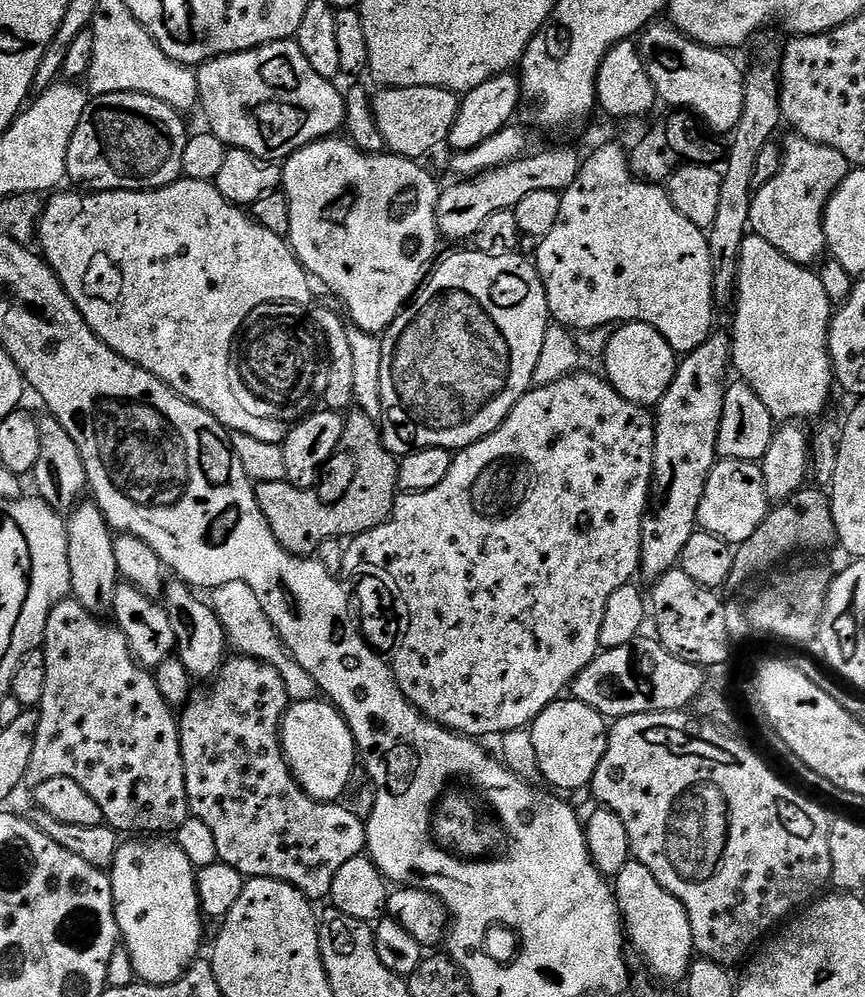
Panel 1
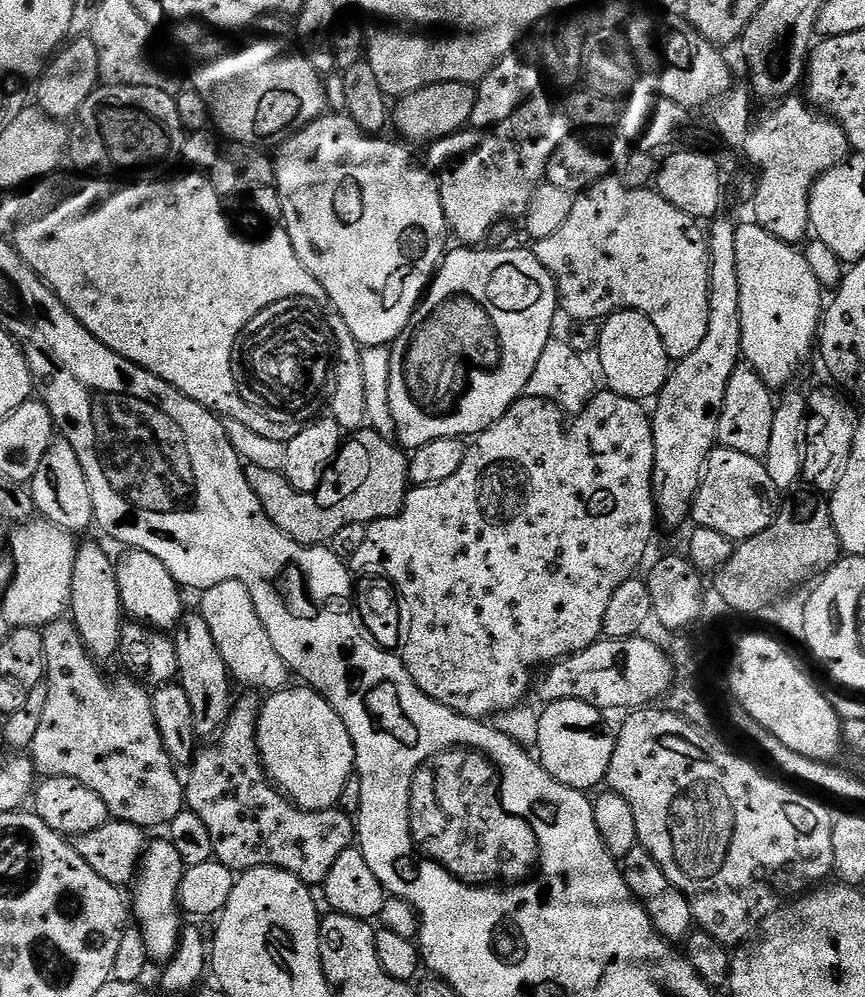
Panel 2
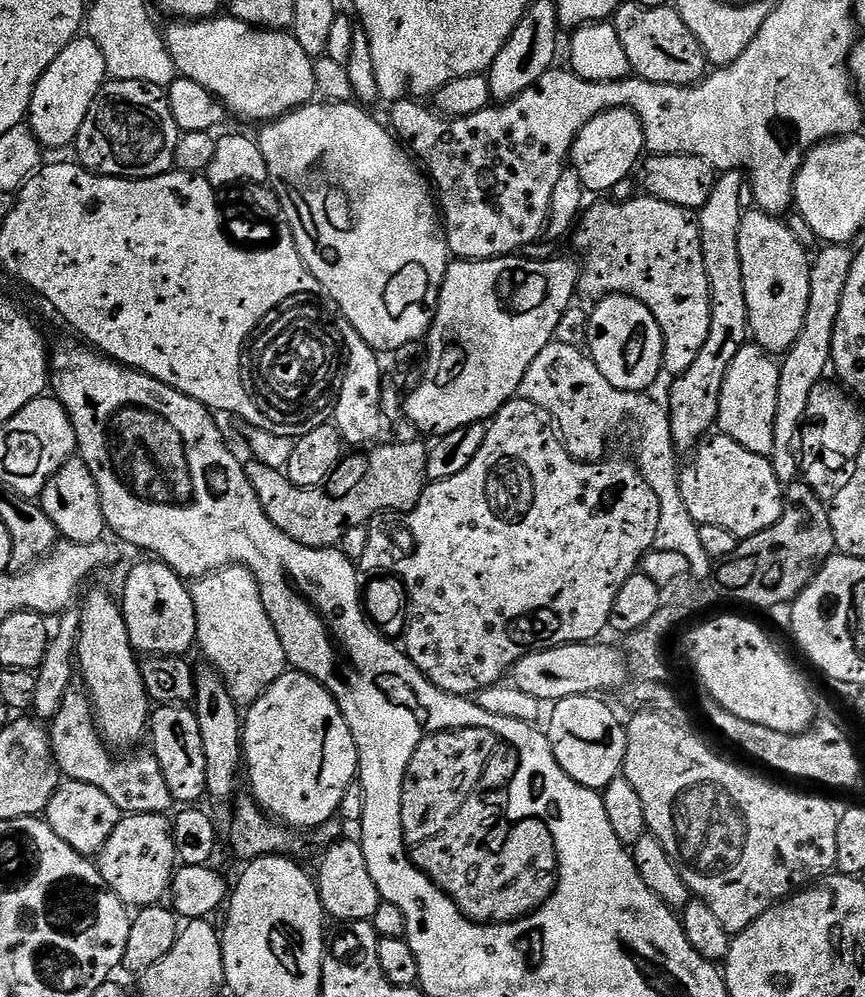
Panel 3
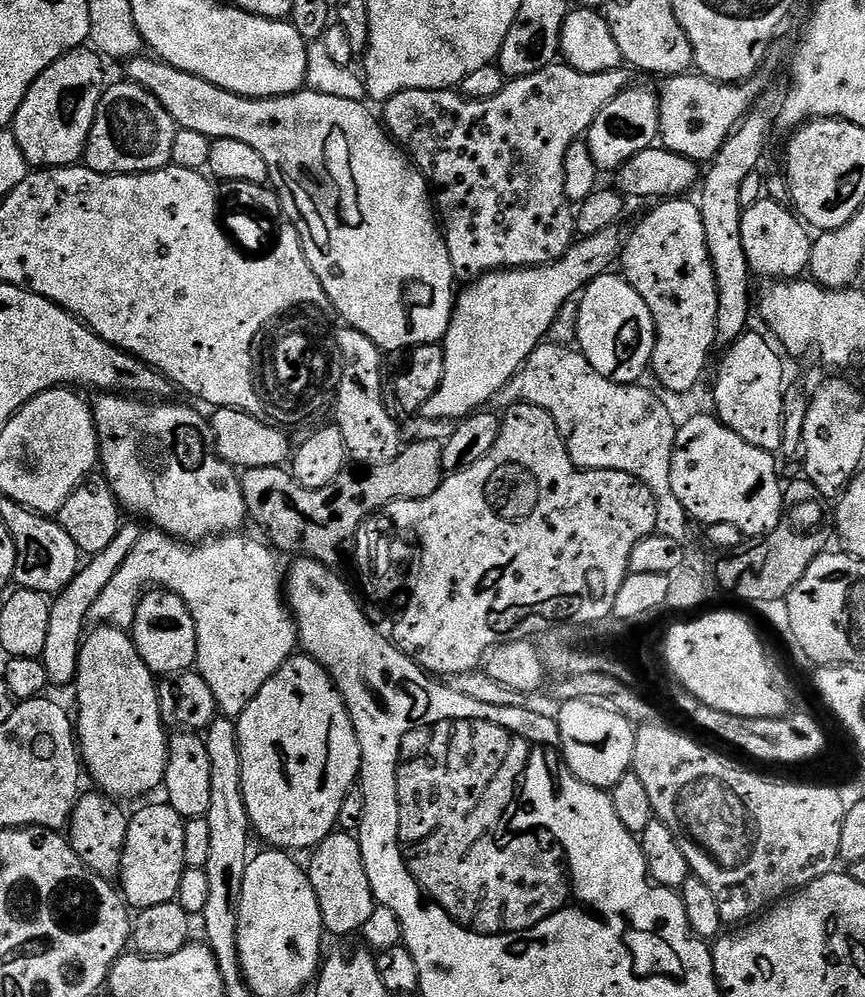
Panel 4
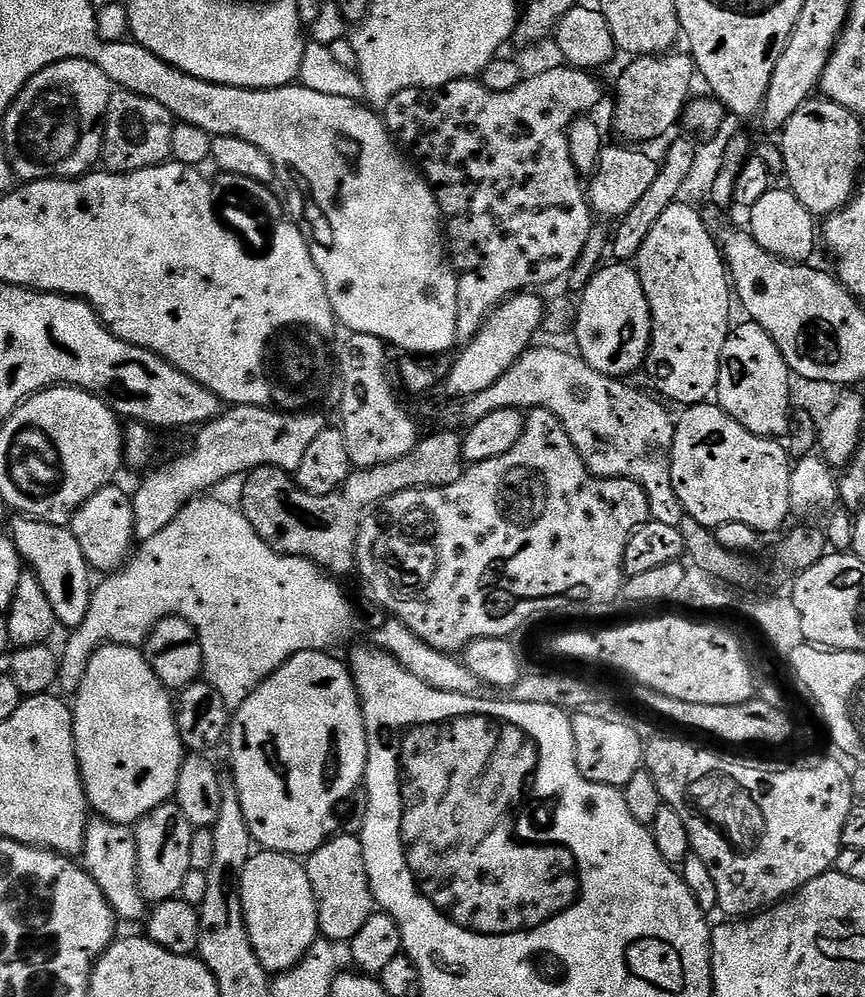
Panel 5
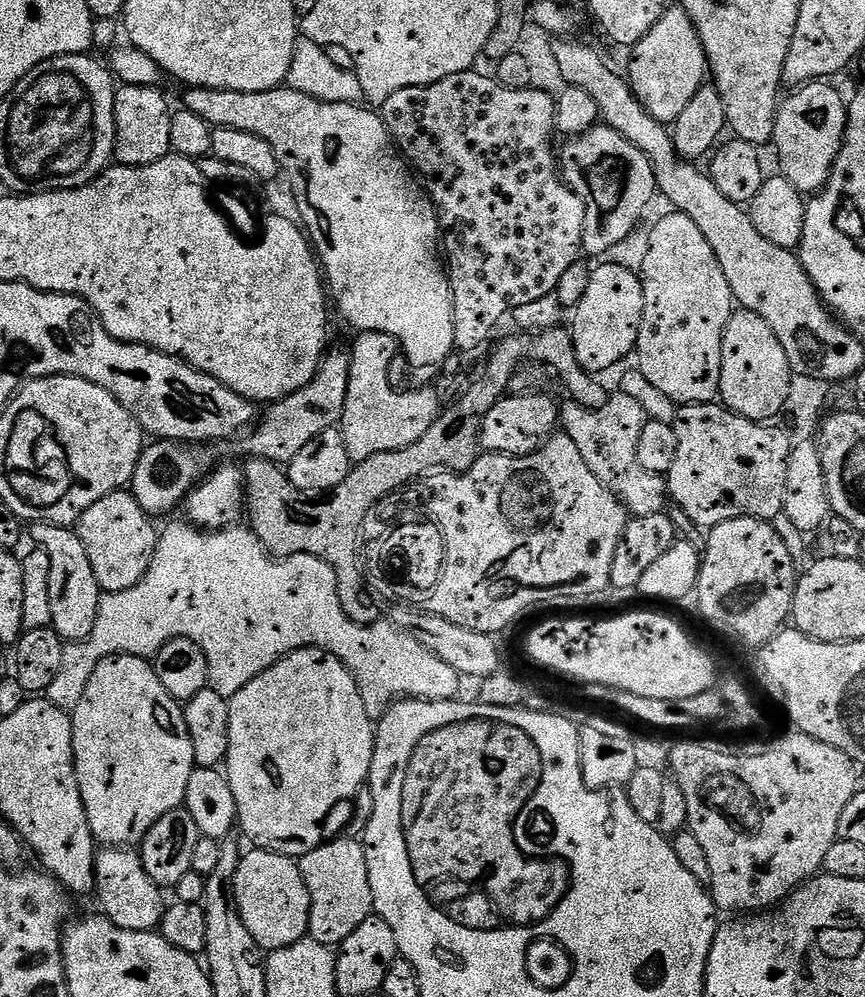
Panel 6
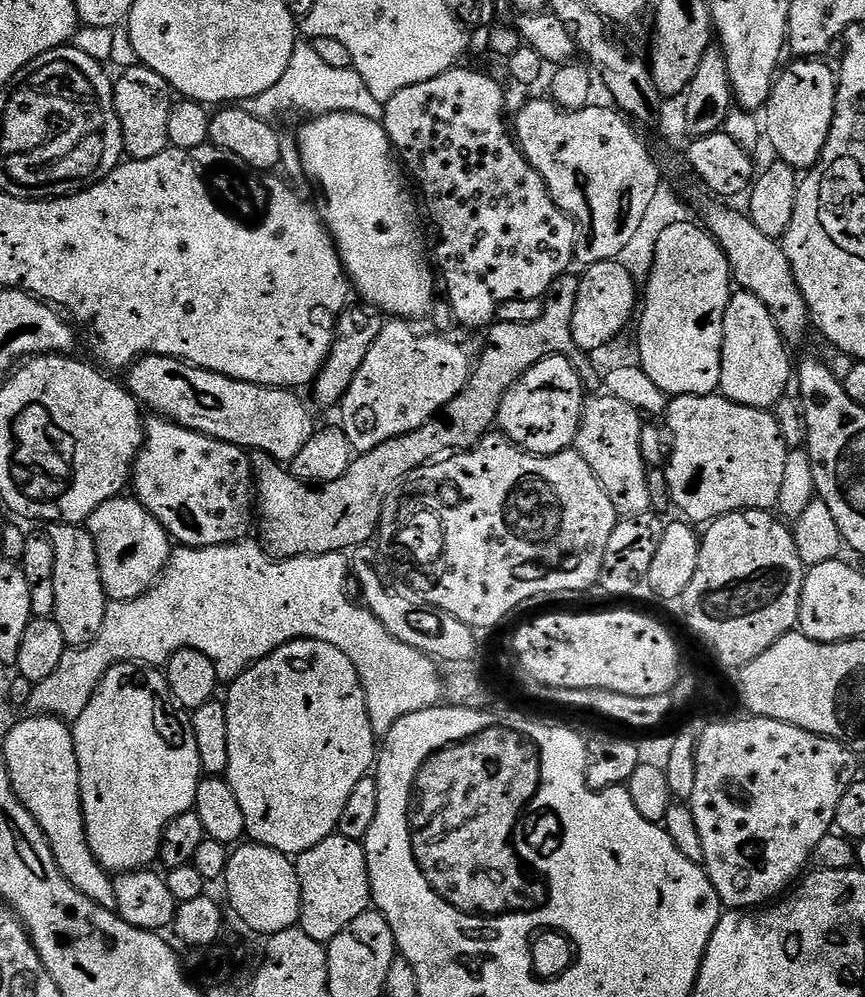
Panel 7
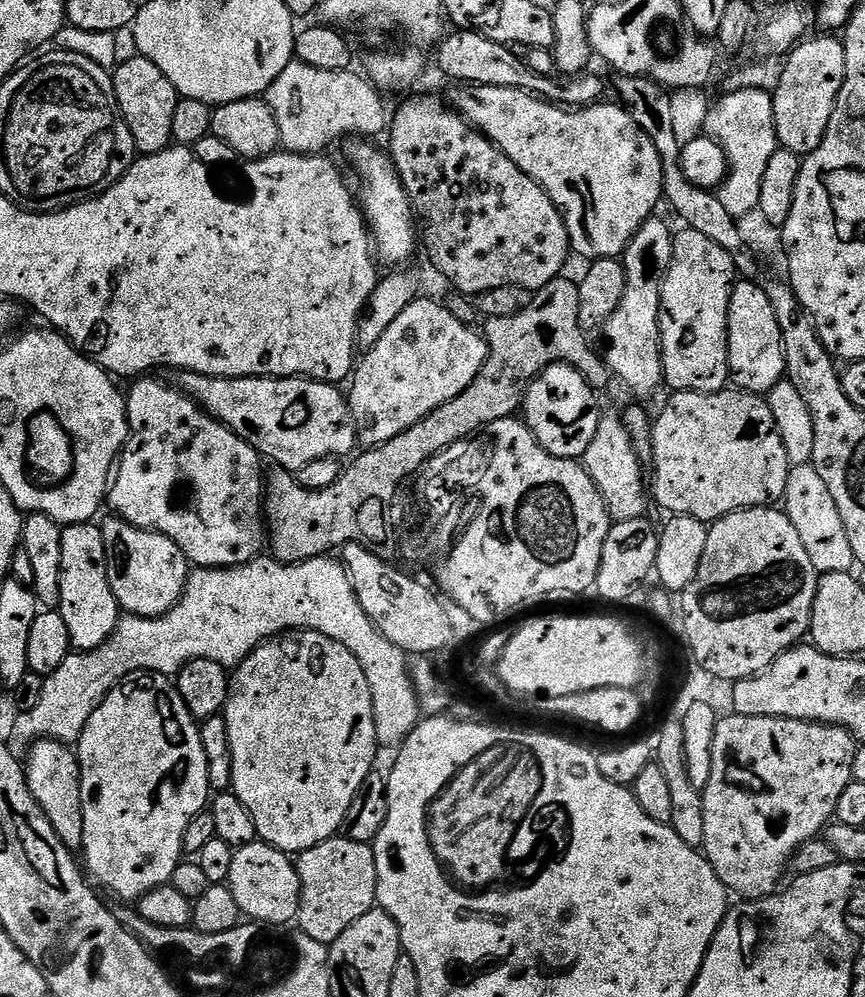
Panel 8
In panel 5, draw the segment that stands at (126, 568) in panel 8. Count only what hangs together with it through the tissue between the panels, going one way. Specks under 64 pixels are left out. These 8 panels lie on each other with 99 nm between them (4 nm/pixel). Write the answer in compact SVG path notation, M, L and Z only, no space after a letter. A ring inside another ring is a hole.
M109 486L98 490L94 498L90 498L72 516L70 525L74 538L78 538L78 546L82 546L82 554L86 558L89 569L100 574L111 574L124 567L130 559L134 548L134 510L131 495L117 486Z

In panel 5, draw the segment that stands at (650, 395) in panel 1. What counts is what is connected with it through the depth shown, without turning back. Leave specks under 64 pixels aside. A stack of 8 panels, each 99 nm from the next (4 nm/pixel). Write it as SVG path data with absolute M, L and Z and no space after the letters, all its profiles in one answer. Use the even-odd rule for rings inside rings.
M628 262L605 263L590 278L583 292L578 296L576 309L576 326L574 337L579 355L583 356L591 368L598 370L603 376L628 378L631 372L636 372L645 367L648 359L648 343L652 341L652 315L646 294L642 290L640 275L635 267Z

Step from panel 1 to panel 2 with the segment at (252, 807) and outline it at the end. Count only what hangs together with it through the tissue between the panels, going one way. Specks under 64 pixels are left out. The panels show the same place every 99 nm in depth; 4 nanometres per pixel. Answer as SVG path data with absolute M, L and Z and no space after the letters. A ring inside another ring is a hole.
M244 694L232 705L232 713L224 723L224 731L215 737L209 748L201 747L190 765L192 773L186 776L184 798L187 811L198 814L210 830L210 842L214 842L213 857L221 864L239 874L252 868L281 868L294 874L309 886L323 885L330 874L330 866L338 862L338 854L353 847L356 840L356 826L353 817L343 810L308 812L292 803L271 780L260 761L256 741L256 727L260 721L261 701L255 695Z

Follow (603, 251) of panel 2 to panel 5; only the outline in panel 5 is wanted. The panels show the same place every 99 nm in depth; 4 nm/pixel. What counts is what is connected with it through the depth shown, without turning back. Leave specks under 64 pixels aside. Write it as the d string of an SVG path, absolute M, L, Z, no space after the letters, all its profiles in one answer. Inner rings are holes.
M684 203L671 204L666 214L654 222L654 230L646 234L642 250L634 257L634 267L640 275L652 315L652 341L648 343L646 373L665 401L691 406L705 403L715 393L722 346L726 346L730 331L728 315L732 312L732 302L734 306L734 288L717 237L708 229L707 222Z

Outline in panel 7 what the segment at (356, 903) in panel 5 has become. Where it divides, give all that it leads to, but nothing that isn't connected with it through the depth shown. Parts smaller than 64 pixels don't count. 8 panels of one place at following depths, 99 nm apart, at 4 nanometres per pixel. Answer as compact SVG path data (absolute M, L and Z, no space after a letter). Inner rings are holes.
M339 834L327 836L318 846L295 857L296 873L302 890L302 906L298 927L314 942L322 945L334 939L358 914L369 911L372 904L372 883L368 877L368 863L361 841Z

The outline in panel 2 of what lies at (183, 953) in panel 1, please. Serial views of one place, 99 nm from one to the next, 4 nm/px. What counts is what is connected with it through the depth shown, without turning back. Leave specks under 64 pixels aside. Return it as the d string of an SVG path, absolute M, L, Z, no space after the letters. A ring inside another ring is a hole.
M161 838L147 845L143 861L134 881L136 897L131 897L130 908L134 913L135 923L146 938L146 950L153 961L167 962L176 955L180 947L182 935L182 909L180 902L180 883L186 865L178 858L178 850L174 850L172 841Z

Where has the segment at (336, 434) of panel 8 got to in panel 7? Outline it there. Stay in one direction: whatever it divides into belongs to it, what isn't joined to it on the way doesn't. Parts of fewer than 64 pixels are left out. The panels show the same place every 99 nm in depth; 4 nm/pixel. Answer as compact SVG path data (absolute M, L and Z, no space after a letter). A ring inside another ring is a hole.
M141 356L131 368L127 369L126 387L132 396L140 401L145 409L148 408L157 417L173 420L186 430L194 430L198 434L206 434L215 440L230 442L234 446L252 452L268 452L281 462L291 462L310 442L310 438L318 431L318 423L312 417L306 401L295 391L286 388L267 388L261 384L251 384L235 380L222 374L214 374L205 368L196 368L175 360L173 356Z

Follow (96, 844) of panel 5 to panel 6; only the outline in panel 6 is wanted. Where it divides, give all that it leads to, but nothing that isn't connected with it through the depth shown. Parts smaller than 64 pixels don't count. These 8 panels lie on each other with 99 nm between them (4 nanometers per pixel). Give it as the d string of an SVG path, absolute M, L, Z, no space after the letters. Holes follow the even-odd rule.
M104 846L96 853L96 891L95 899L100 899L99 911L108 917L110 922L114 922L114 926L122 926L122 930L134 930L135 932L150 932L159 929L164 910L166 907L165 889L160 888L150 878L150 874L146 874L146 870L140 861L139 851L127 848L113 848Z

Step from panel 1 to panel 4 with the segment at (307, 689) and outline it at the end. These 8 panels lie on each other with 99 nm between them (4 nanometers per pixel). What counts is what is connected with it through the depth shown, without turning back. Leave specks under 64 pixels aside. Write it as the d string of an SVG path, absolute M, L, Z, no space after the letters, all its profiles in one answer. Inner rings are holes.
M159 530L141 531L134 550L130 550L126 562L118 566L118 574L114 574L106 590L98 594L98 602L94 602L91 614L93 621L128 630L136 617L141 595L149 586L178 594L178 598L186 602L196 623L196 658L200 677L208 683L210 690L214 690L216 707L224 718L239 718L258 690L262 690L264 683L298 648L296 621L288 611L286 592L282 587L282 568L280 572L280 564L276 561L277 553L263 539L251 540L240 535L244 534L225 534L193 546Z

